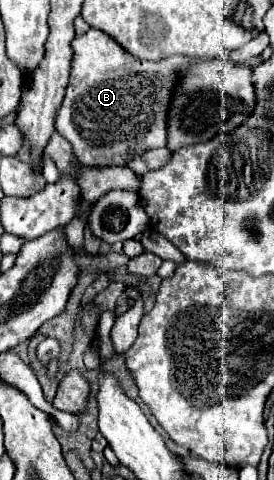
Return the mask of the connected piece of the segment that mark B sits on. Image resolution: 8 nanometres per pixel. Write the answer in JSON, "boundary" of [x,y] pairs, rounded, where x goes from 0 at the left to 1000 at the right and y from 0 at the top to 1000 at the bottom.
{"boundary":[[[328,58],[307,75],[270,79],[270,125],[255,171],[241,183],[234,217],[204,242],[204,271],[263,300],[263,321],[285,346],[307,350],[387,350],[387,346],[467,346],[489,325],[526,321],[540,308],[606,304],[606,246],[628,213],[635,183],[664,171],[664,146],[730,129],[723,121],[620,117],[577,129],[504,125],[482,113],[460,113],[416,79],[387,67]]]}

